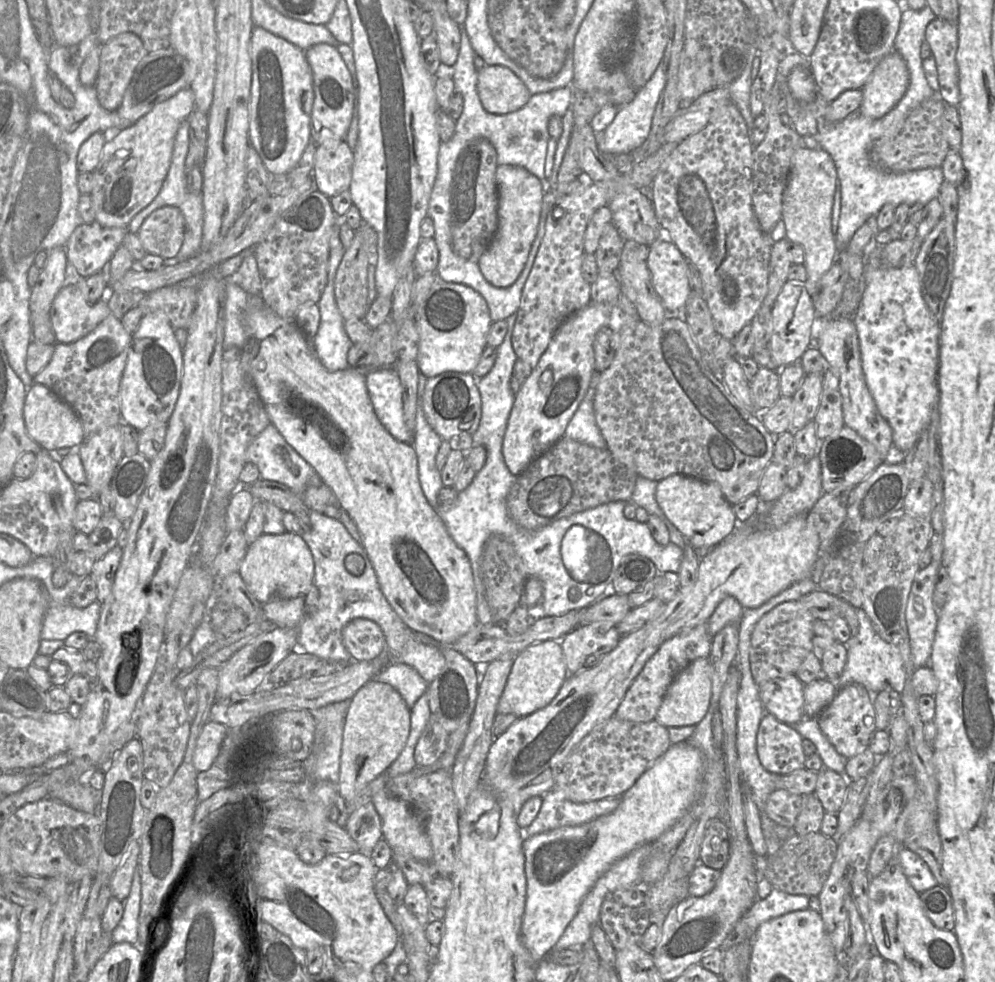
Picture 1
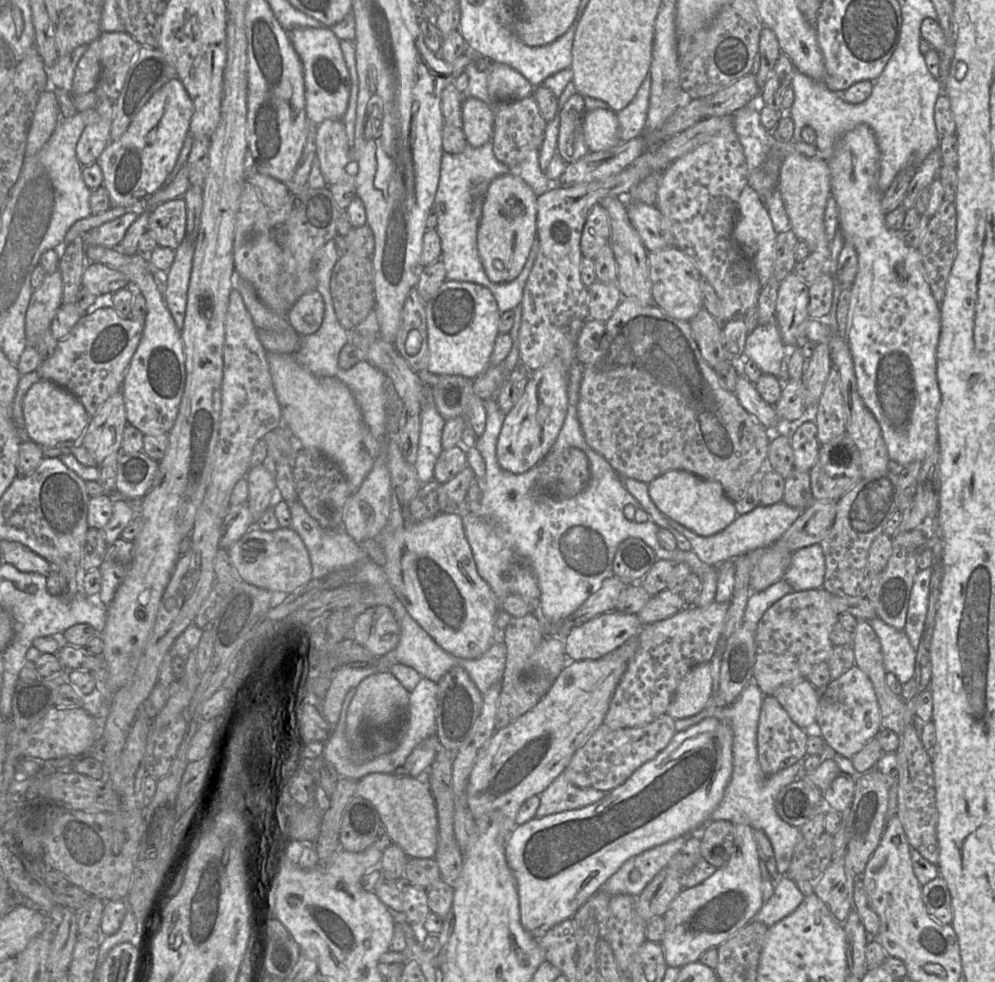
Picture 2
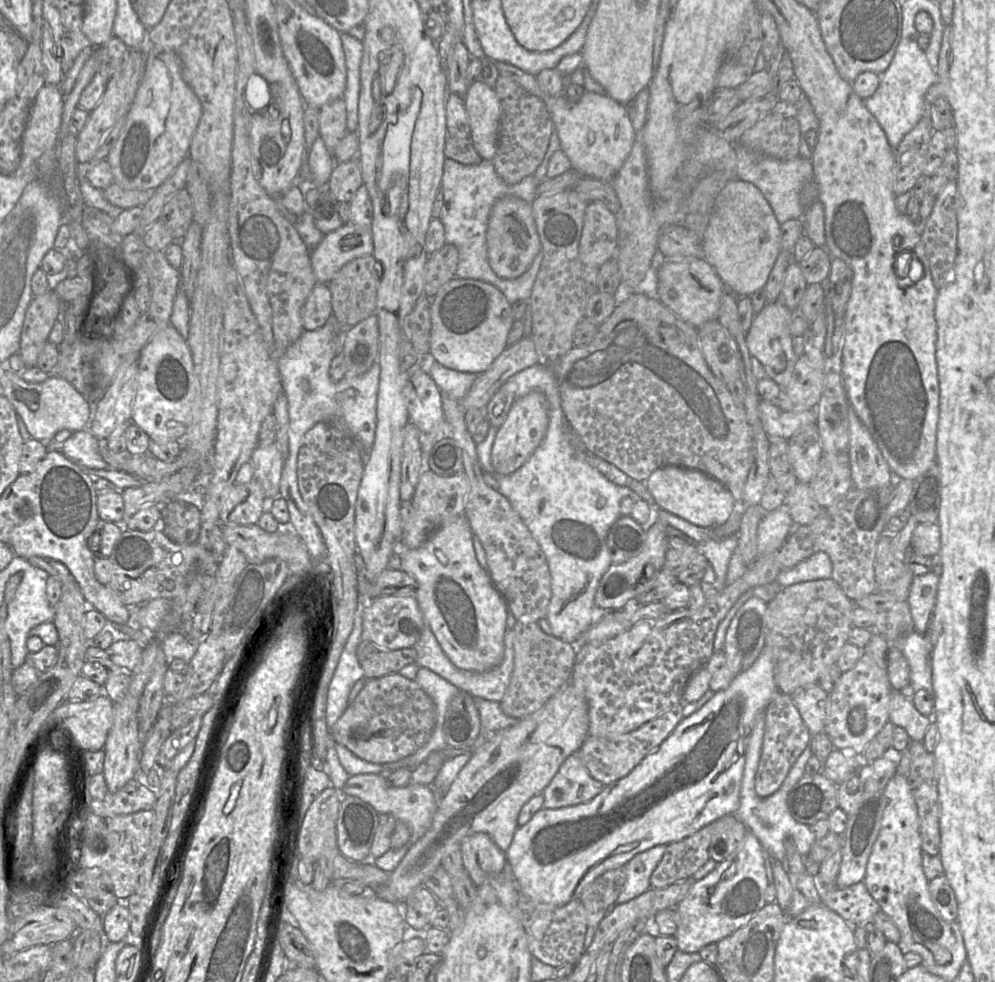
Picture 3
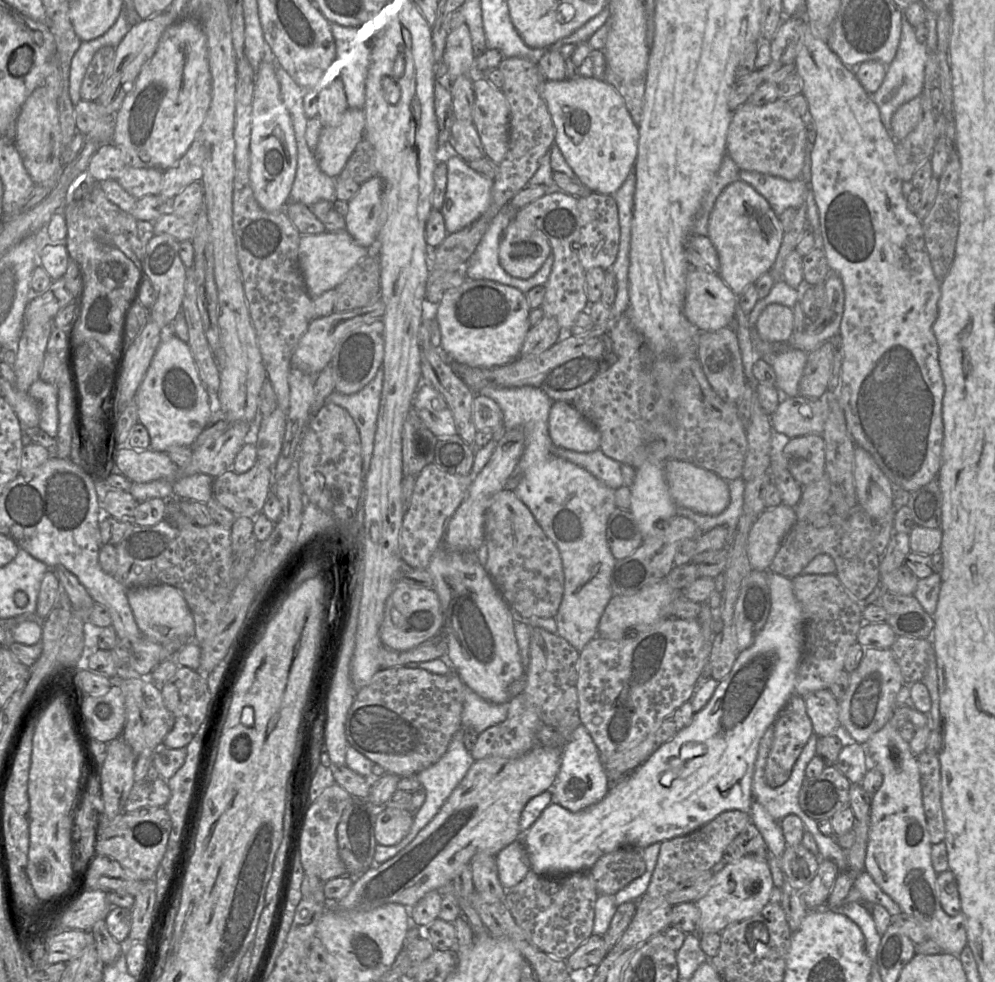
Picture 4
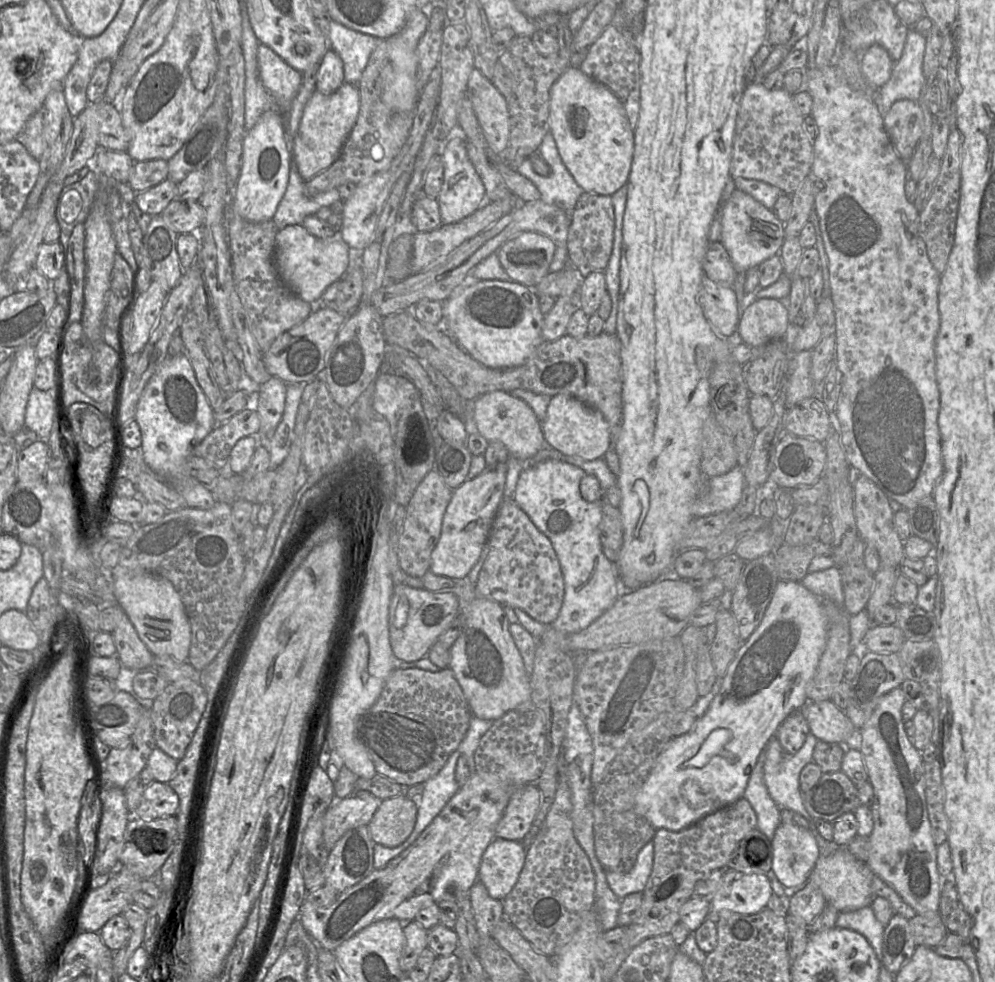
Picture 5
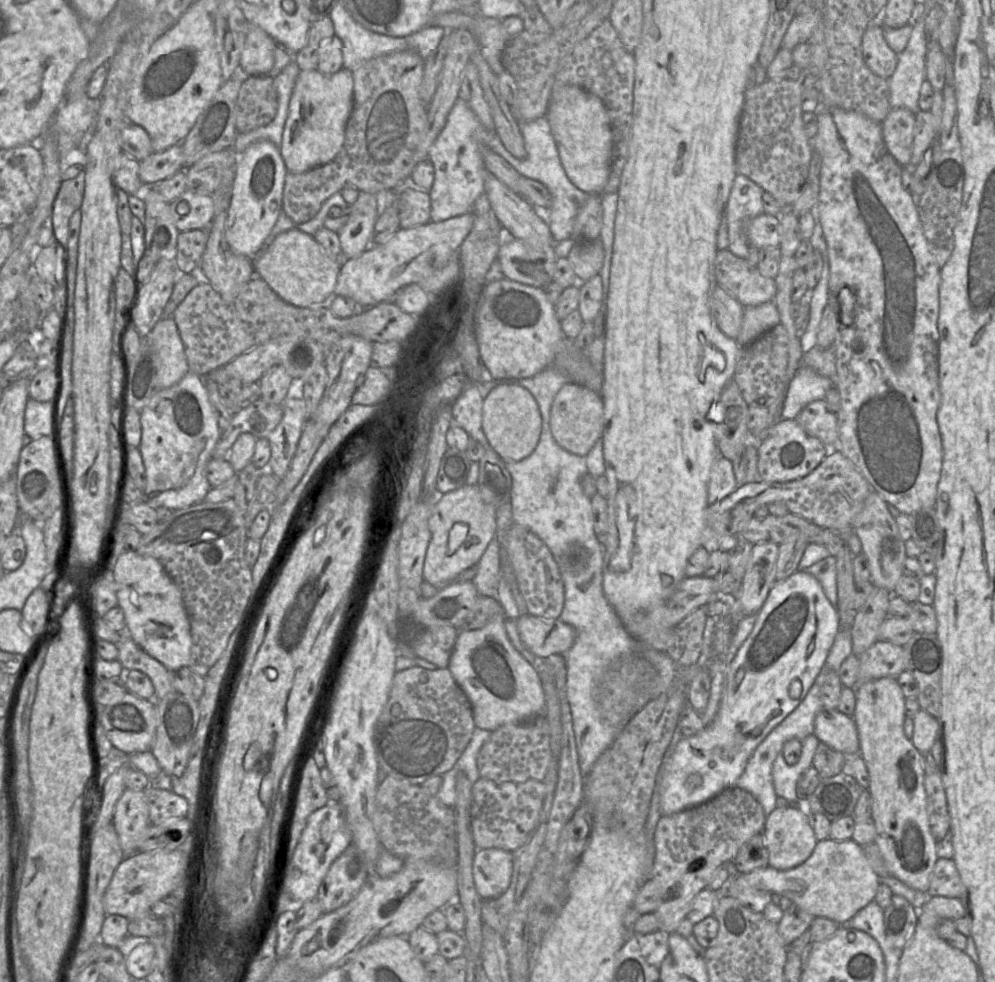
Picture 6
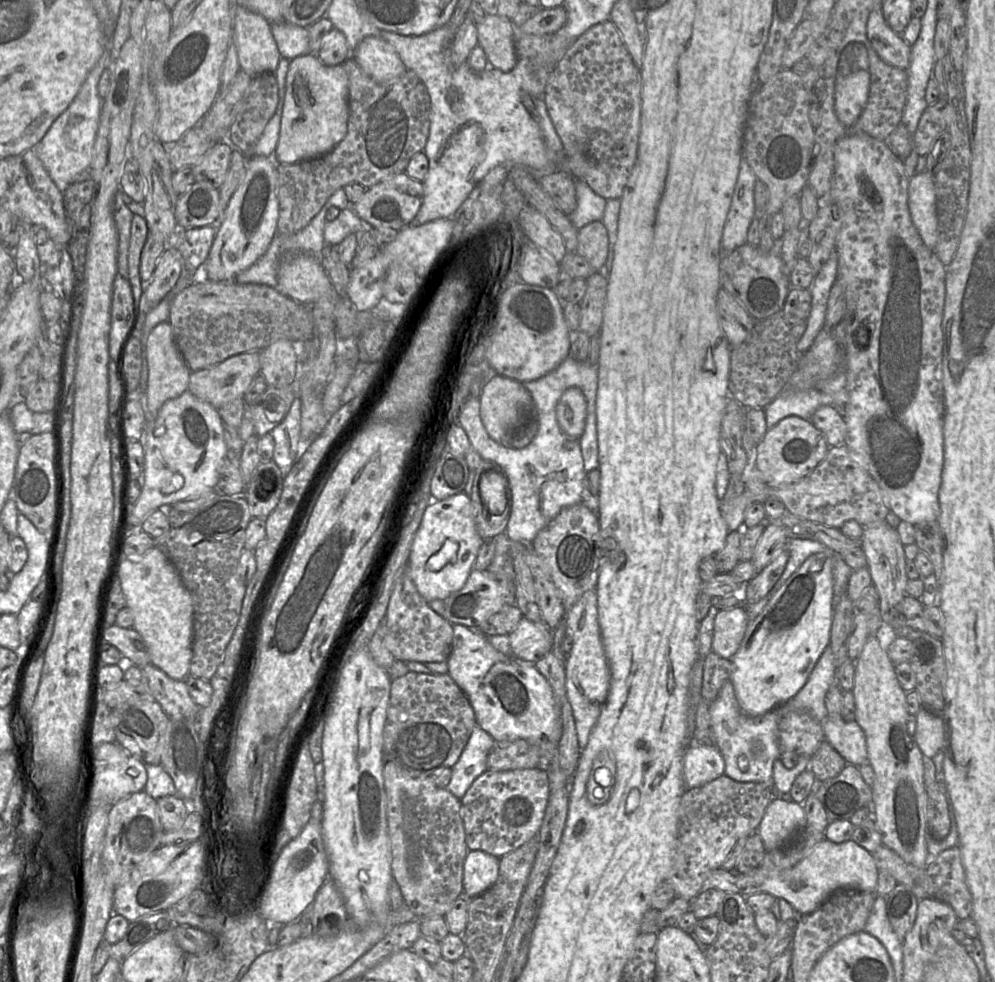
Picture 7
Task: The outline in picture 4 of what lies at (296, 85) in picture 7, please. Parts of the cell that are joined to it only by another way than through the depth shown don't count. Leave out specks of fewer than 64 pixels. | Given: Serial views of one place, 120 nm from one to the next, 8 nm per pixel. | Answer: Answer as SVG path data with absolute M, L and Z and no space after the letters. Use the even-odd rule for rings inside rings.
M348 108L336 127L323 127L314 156L319 168L330 178L342 172L356 145L364 137L363 108Z

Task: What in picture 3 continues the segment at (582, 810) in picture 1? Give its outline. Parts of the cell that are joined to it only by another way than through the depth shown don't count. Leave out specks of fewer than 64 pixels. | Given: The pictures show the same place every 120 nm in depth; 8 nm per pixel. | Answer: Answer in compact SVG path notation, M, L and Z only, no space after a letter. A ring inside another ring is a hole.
M573 753L543 790L543 808L558 809L586 803L601 793L604 787L589 774L578 753Z

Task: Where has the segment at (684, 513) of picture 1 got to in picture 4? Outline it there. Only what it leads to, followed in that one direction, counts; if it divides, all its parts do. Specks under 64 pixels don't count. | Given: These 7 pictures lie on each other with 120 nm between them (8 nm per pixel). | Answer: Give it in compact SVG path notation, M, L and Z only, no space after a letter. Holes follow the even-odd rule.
M667 460L665 478L676 504L699 514L718 515L730 502L728 482L691 463Z

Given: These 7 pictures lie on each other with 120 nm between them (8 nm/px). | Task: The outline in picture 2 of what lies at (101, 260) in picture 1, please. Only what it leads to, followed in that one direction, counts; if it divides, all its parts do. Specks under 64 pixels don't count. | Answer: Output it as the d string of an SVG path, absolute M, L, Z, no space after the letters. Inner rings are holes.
M130 212L112 221L106 222L101 226L87 232L83 236L86 246L105 246L113 248L118 246L123 240L131 224L136 221L138 215Z

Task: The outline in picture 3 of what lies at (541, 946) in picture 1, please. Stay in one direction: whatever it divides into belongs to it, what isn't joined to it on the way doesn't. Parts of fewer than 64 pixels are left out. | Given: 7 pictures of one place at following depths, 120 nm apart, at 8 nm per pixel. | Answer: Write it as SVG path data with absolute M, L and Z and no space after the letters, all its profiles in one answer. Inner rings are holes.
M765 645L756 661L748 669L734 676L726 689L716 692L698 711L683 718L660 746L645 756L625 777L605 786L601 793L586 803L558 809L542 808L537 811L526 824L518 826L510 847L505 852L505 857L511 871L511 877L514 879L519 892L536 902L554 906L565 905L573 899L580 898L584 889L596 878L609 870L625 866L636 854L656 845L668 845L683 840L711 822L725 815L735 814L740 805L740 788L745 766L746 746L754 726L755 718L758 713L765 711L776 692L780 691L778 691L775 682L775 656L772 648Z

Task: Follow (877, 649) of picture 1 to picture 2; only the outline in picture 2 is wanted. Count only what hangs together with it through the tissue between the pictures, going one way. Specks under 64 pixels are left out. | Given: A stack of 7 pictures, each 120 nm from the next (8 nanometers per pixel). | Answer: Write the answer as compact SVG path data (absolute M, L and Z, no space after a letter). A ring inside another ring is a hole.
M878 617L868 622L880 641L886 673L893 673L902 685L906 684L914 677L917 655L907 634Z

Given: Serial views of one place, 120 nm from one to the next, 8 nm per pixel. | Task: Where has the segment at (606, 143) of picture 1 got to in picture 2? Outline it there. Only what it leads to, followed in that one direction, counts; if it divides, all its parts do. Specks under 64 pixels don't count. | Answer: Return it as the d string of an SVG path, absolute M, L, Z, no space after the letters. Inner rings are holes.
M648 73L632 101L617 112L621 142L627 142L643 135L649 107L650 89L651 79Z

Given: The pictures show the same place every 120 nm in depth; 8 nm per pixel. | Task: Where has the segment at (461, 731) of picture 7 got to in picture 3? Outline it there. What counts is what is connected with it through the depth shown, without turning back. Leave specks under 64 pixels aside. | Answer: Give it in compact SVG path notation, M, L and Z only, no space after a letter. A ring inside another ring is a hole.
M395 673L367 679L355 700L347 706L343 715L329 730L334 741L345 746L356 757L374 764L386 764L415 753L430 738L435 722L436 708L432 699L415 680Z

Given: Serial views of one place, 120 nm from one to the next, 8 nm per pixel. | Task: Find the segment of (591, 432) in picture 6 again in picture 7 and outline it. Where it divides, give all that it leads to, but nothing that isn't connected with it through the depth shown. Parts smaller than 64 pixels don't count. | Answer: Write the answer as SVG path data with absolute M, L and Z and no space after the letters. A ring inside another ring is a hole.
M579 388L566 389L556 405L556 419L561 431L579 439L584 431L587 412L586 399Z

